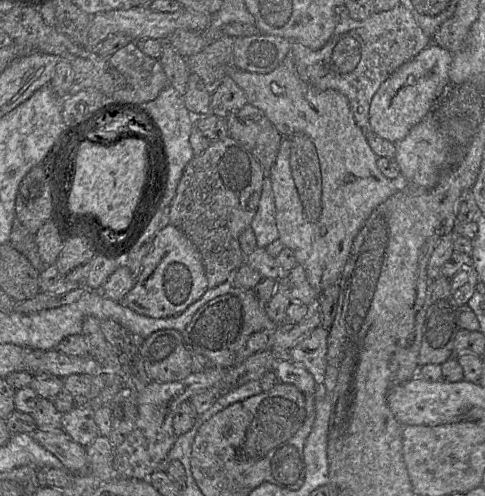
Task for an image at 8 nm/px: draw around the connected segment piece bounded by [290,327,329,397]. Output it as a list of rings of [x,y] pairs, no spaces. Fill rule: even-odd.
[[[318,327],[290,351],[290,361],[304,367],[313,376],[316,382],[313,397],[325,397],[328,335],[327,329]]]

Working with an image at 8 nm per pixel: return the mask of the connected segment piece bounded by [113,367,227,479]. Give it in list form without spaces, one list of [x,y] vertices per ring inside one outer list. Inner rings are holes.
[[[212,367],[193,372],[188,377],[174,382],[150,381],[138,396],[138,418],[134,430],[115,448],[113,465],[116,475],[126,478],[148,479],[158,469],[160,462],[167,456],[177,438],[173,420],[179,405],[189,401],[194,395],[215,389],[220,391],[227,369]]]

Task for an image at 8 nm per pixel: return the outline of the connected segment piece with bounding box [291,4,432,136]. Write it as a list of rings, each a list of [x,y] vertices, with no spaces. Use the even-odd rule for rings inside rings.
[[[401,4],[389,11],[375,12],[363,21],[353,20],[342,7],[336,13],[336,26],[333,34],[321,49],[312,50],[300,42],[291,41],[291,55],[300,79],[317,89],[336,90],[347,97],[356,124],[368,136],[373,133],[369,122],[370,103],[381,84],[431,43],[432,38],[423,32],[412,13]]]

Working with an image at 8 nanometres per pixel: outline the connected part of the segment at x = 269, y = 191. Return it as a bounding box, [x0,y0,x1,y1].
[251,178,279,248]

